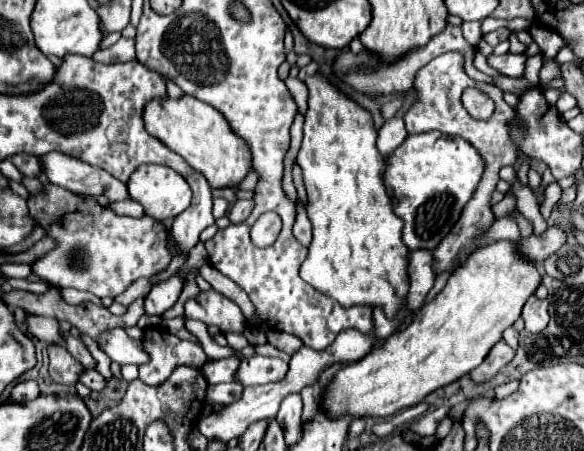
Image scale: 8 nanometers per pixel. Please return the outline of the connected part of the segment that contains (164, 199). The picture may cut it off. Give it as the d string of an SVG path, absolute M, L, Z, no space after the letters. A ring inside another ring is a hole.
M148 163L148 165L140 165L128 181L128 193L134 201L138 201L144 207L144 213L148 217L154 217L158 221L164 221L168 217L176 217L180 215L188 205L190 205L190 197L192 191L186 183L186 179L176 173L174 169L166 167L166 165L156 165L156 163Z

